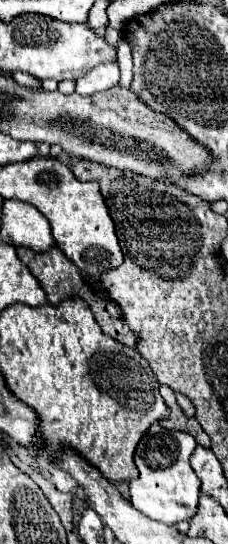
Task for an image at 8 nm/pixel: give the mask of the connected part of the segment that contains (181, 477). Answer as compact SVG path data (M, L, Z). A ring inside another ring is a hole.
M158 422L148 428L136 450L136 468L140 476L130 482L130 502L136 510L164 524L190 520L198 508L200 480L190 468L190 456L196 448L192 434L164 430Z

